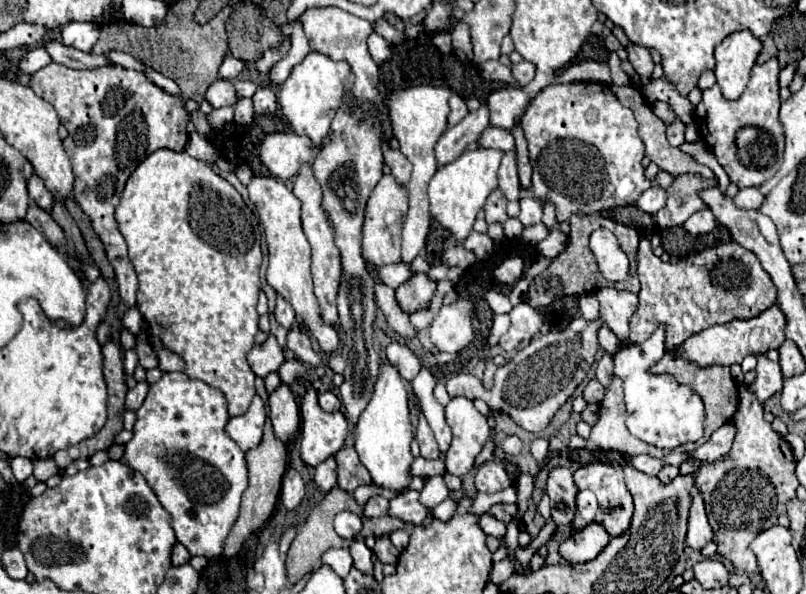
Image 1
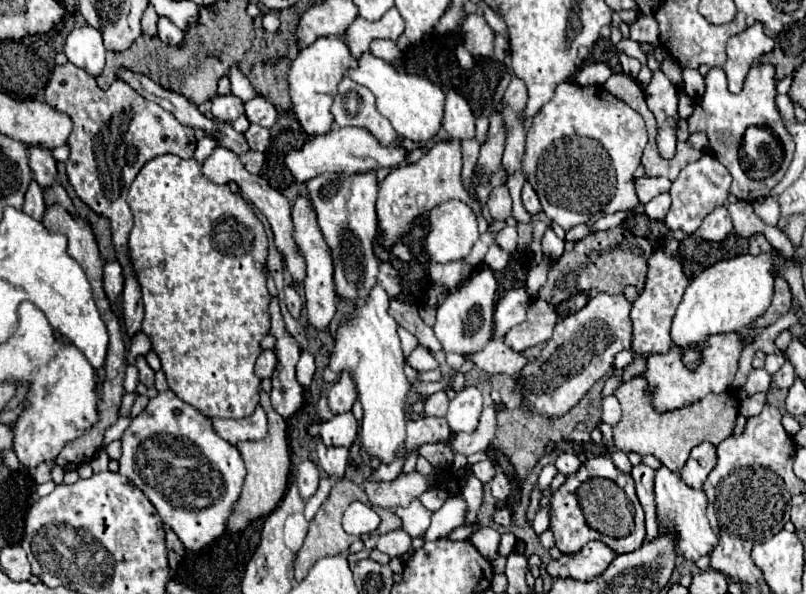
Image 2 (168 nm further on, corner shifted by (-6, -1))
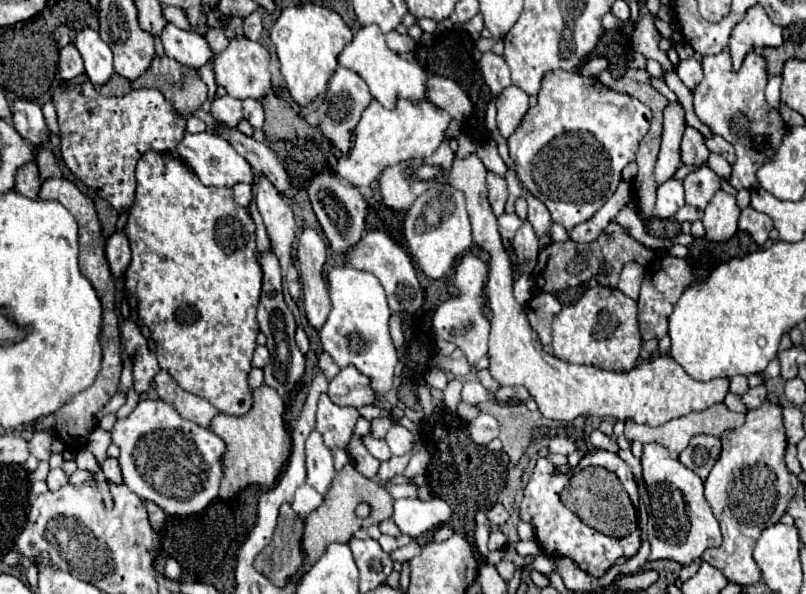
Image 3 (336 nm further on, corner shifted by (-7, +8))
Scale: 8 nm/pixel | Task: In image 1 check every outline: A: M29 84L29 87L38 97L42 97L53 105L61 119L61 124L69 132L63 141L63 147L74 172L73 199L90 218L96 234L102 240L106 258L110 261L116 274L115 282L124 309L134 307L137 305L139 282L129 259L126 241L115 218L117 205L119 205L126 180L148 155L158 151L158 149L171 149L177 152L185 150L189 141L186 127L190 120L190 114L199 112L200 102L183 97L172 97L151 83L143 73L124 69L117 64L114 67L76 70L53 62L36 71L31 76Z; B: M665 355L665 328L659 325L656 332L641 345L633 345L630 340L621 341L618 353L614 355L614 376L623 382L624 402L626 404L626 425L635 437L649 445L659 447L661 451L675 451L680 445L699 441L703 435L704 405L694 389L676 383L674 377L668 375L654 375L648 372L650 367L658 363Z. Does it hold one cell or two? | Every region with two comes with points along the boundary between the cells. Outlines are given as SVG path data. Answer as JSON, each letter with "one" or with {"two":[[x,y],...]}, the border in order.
{"A":"one","B":"one"}

